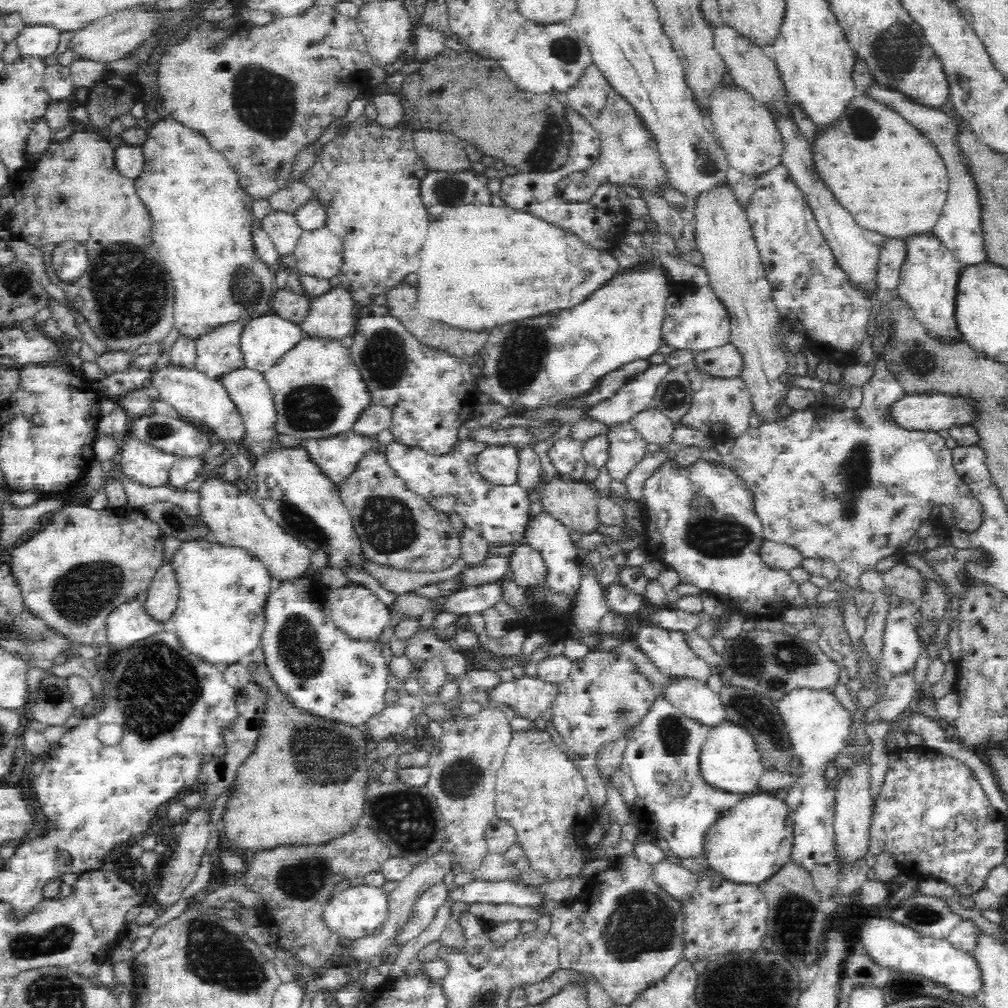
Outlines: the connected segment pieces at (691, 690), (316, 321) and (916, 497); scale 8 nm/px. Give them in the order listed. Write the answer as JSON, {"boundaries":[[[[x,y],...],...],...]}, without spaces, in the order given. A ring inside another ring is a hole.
{"boundaries":[[[[669,679],[664,697],[680,710],[680,712],[683,712],[688,718],[700,724],[713,729],[715,726],[723,723],[725,710],[721,704],[719,694],[713,692],[707,684],[705,685],[692,679]]],[[[342,285],[327,295],[311,299],[306,318],[300,323],[304,337],[339,341],[355,330],[356,302]]],[[[882,356],[875,360],[872,376],[861,385],[861,389],[863,398],[858,408],[848,409],[831,405],[818,410],[812,404],[812,406],[808,405],[808,408],[806,407],[803,410],[794,409],[786,417],[778,416],[774,420],[763,420],[757,428],[748,427],[734,438],[734,446],[732,446],[728,461],[729,468],[740,479],[745,480],[747,488],[754,496],[756,513],[760,517],[762,527],[764,527],[766,540],[797,548],[804,555],[804,559],[828,559],[832,561],[838,569],[839,579],[846,586],[854,588],[856,593],[864,591],[860,584],[860,575],[874,569],[882,558],[892,556],[898,550],[907,548],[909,540],[917,535],[922,524],[930,519],[930,512],[932,512],[935,505],[943,505],[943,507],[950,509],[949,512],[953,514],[959,532],[975,532],[983,521],[982,503],[972,494],[970,487],[960,479],[954,465],[952,449],[946,446],[944,438],[934,430],[904,428],[904,425],[898,424],[891,415],[891,408],[895,407],[895,404],[902,400],[907,392],[904,390],[902,383],[896,378],[896,375],[888,368],[887,362]]]]}

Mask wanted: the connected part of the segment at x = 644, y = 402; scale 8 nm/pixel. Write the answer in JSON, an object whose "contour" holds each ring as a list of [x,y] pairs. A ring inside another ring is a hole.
{"contour":[[[668,362],[652,365],[622,386],[612,398],[591,407],[586,418],[597,418],[612,427],[629,422],[636,414],[651,407],[658,385],[672,369],[674,366]]]}

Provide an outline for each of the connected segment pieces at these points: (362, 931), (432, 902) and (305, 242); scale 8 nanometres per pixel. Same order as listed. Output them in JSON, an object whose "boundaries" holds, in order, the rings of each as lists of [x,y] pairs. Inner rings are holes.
{"boundaries":[[[[364,882],[332,893],[328,902],[322,906],[325,925],[342,938],[354,941],[372,934],[384,922],[386,912],[388,912],[388,895],[382,888],[376,888]]],[[[444,881],[428,886],[414,901],[410,918],[402,927],[402,932],[396,941],[399,940],[403,945],[406,945],[412,938],[418,936],[432,922],[438,907],[449,897],[450,888]]],[[[328,227],[303,230],[294,246],[296,268],[302,275],[330,280],[343,266],[343,242]]]]}

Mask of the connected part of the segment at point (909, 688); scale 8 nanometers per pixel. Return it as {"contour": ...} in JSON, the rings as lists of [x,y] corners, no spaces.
{"contour":[[[912,672],[895,676],[886,683],[884,692],[881,692],[879,702],[864,709],[867,722],[876,716],[883,716],[888,722],[892,722],[900,712],[904,712],[917,699]]]}

